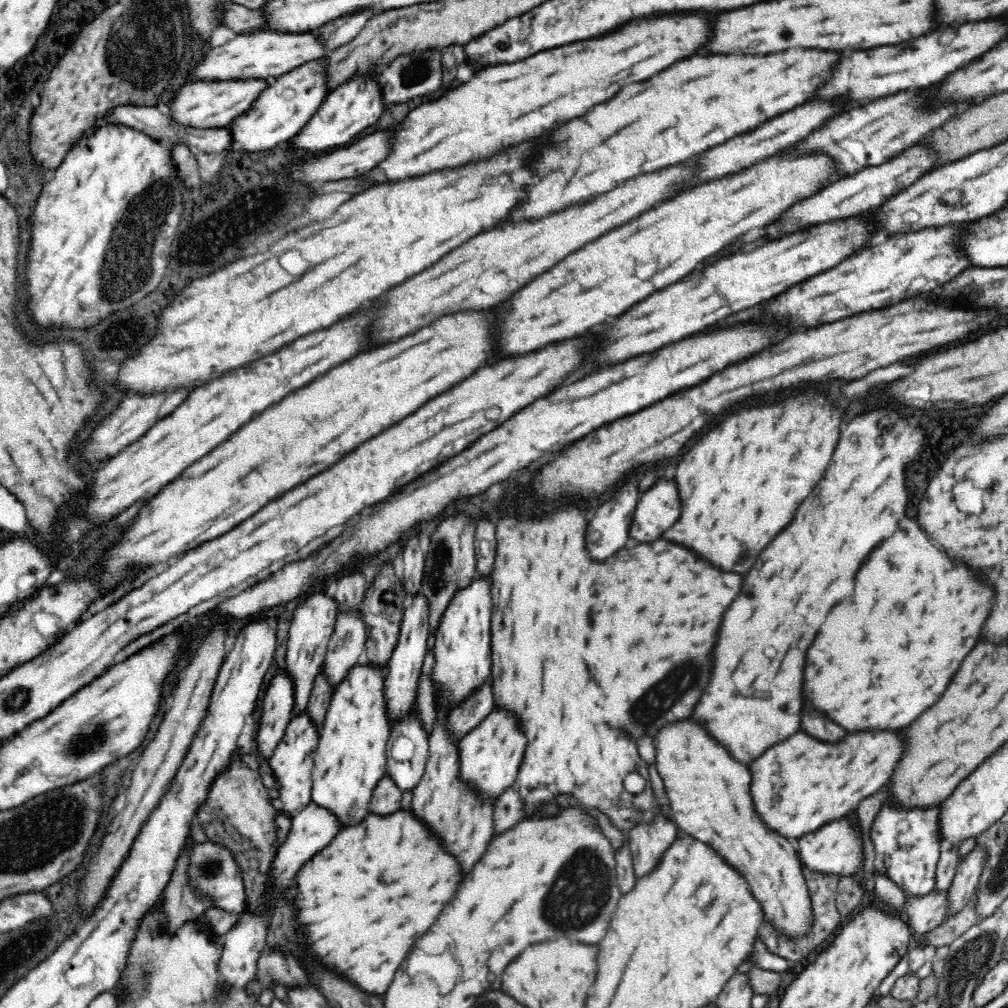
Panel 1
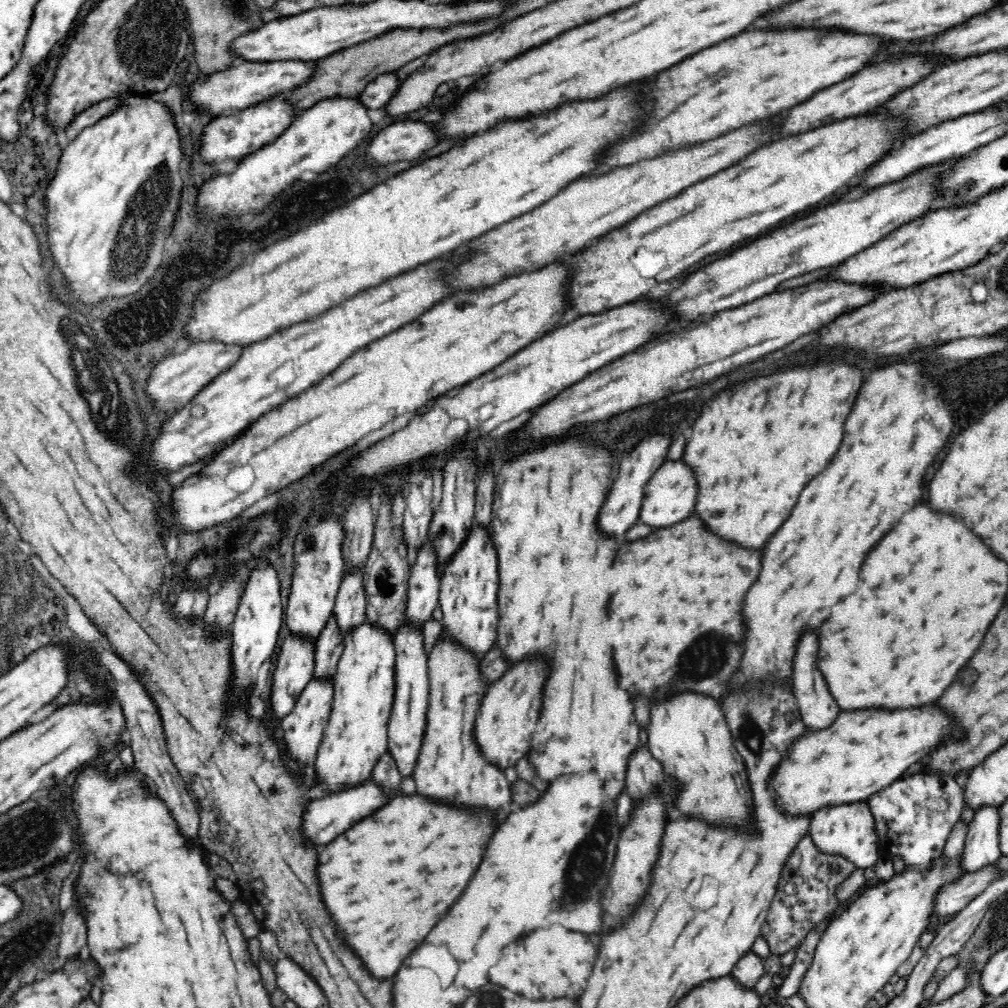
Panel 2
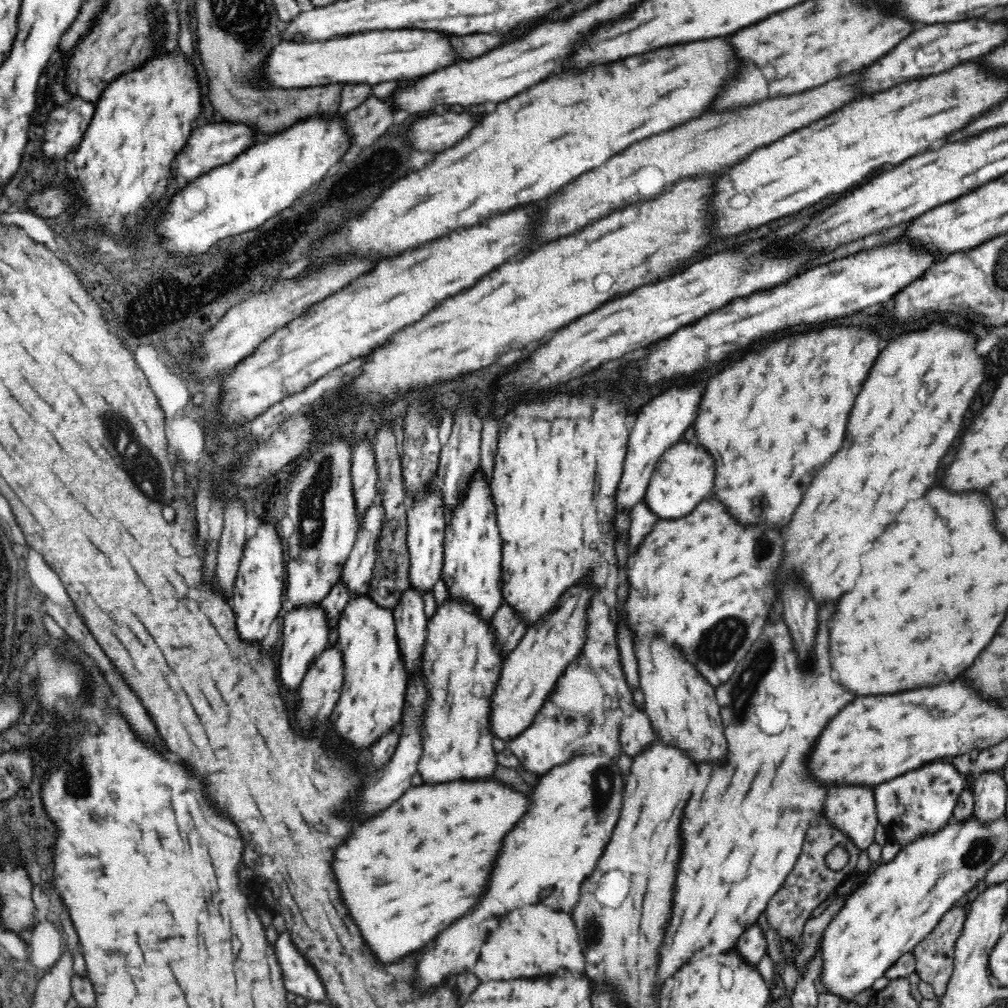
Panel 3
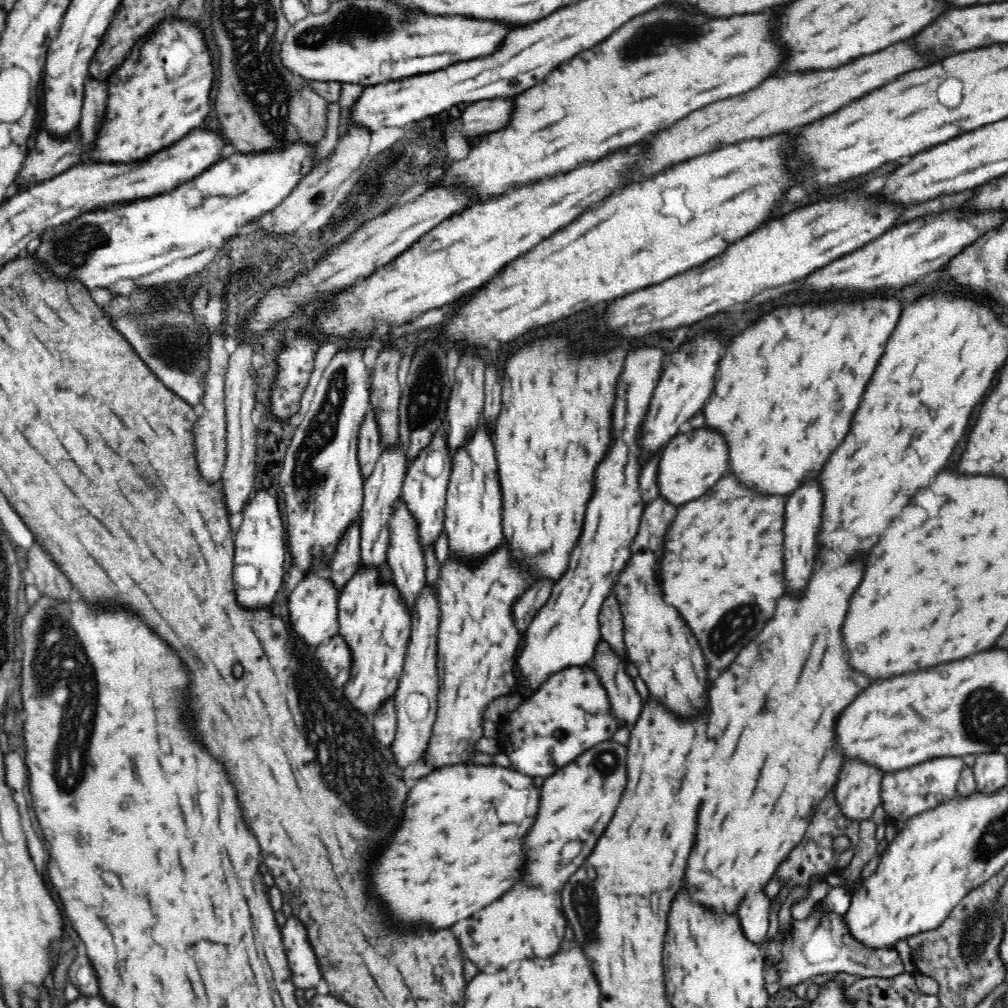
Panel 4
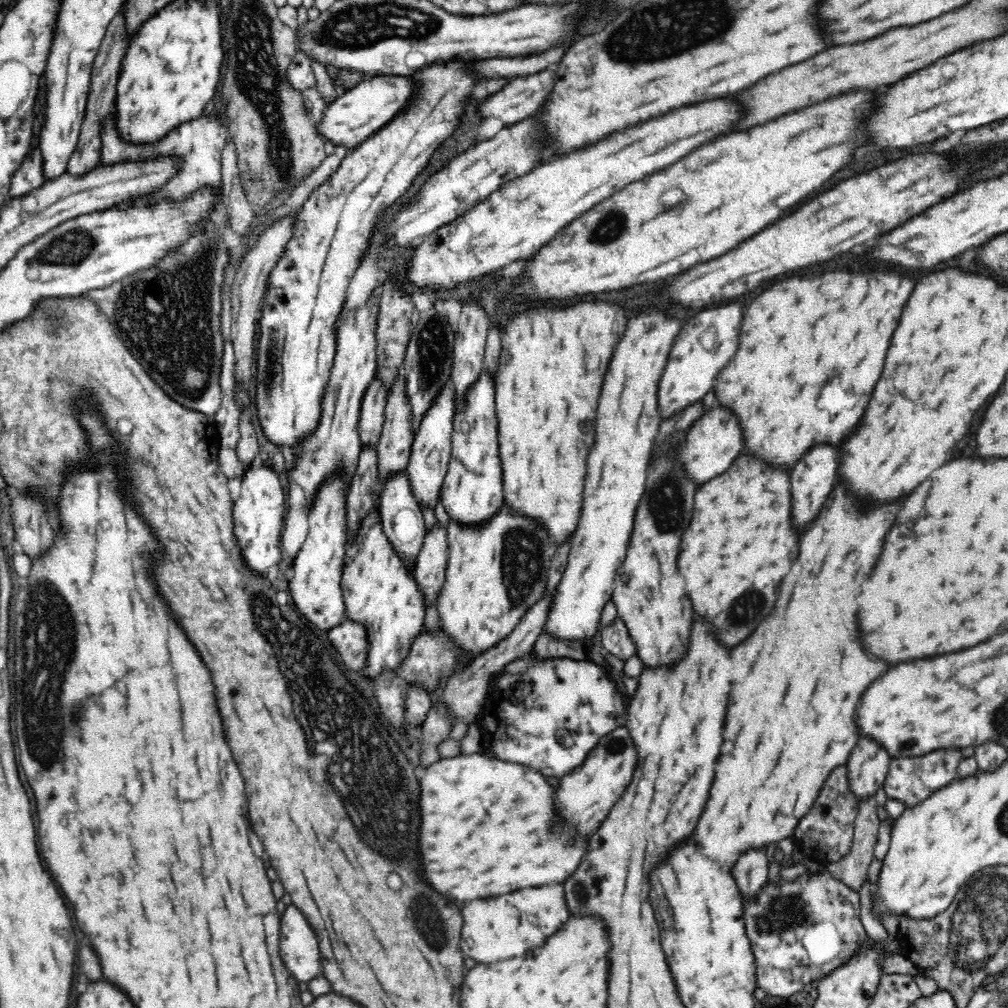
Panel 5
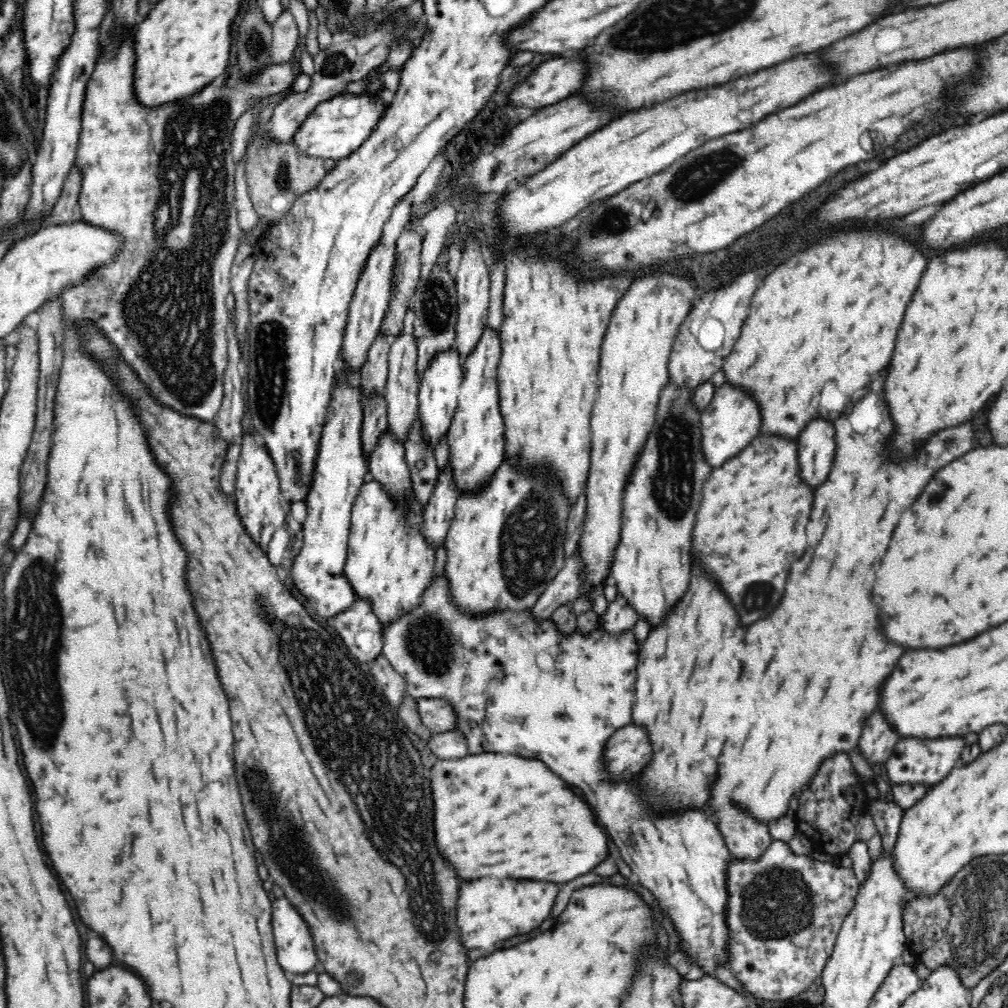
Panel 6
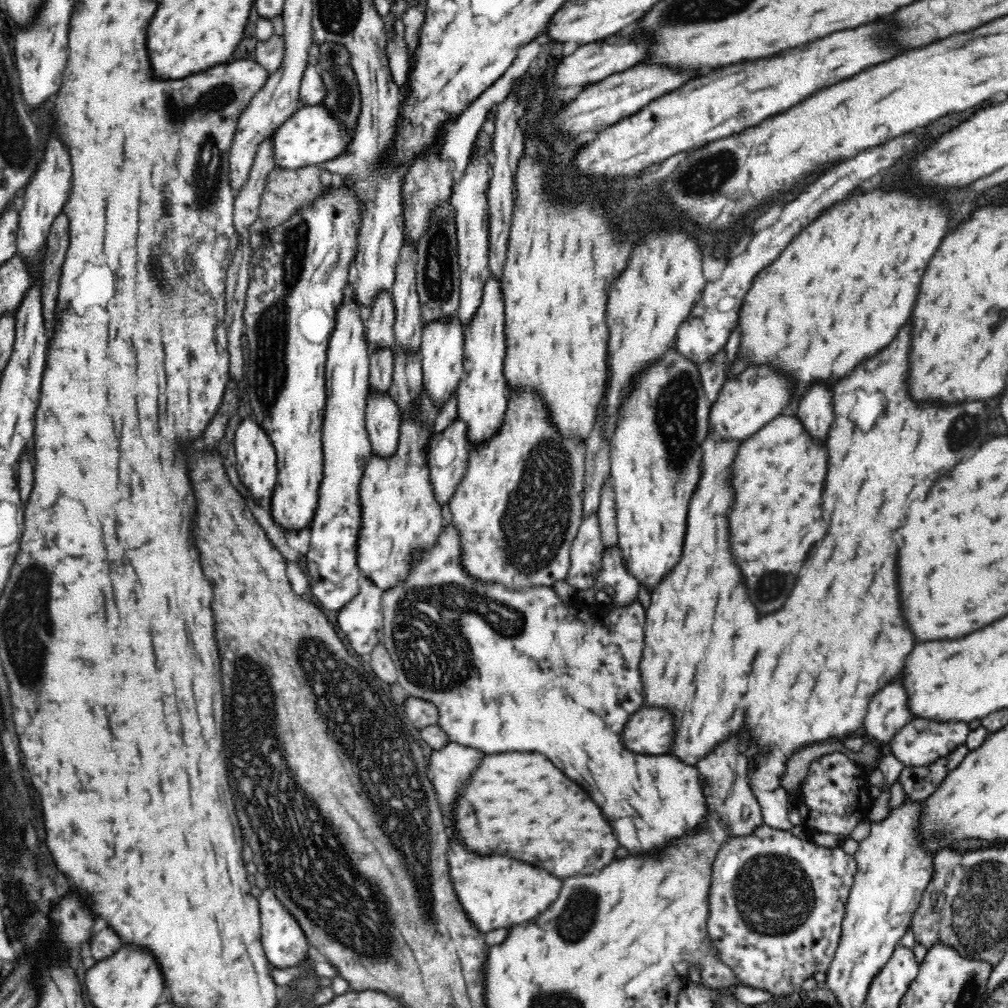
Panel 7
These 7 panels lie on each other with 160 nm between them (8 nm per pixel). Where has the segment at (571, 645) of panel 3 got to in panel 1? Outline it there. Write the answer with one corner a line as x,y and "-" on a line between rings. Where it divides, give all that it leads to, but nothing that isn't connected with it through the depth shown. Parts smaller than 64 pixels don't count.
493,710
478,726
458,742
460,779
480,801
494,803
516,780
520,762
526,750
526,737
520,731
516,717
505,710

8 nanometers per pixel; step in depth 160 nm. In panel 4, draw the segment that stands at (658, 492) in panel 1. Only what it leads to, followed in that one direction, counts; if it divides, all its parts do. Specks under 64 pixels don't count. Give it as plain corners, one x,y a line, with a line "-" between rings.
706,426
688,428
672,438
660,450
656,480
659,496
670,505
680,508
682,504
688,504
706,494
728,472
728,448
724,444
724,438

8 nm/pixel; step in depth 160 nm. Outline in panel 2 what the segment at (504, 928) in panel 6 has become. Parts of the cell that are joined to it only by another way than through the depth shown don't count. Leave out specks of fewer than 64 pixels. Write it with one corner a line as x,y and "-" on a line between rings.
552,926
548,930
536,930
504,950
502,958
490,970
490,980
500,984
516,994
524,994
526,998
580,998
588,976
592,974
592,966
598,951
592,936
581,932
570,932
565,926

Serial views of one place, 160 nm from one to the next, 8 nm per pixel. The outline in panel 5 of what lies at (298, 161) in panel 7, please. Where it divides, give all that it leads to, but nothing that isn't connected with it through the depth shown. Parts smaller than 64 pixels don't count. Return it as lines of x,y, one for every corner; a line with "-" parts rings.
411,77
366,78
340,94
338,100
326,110
324,120
318,123
320,135
342,146
357,146
384,130
398,114
404,114
416,96
415,80

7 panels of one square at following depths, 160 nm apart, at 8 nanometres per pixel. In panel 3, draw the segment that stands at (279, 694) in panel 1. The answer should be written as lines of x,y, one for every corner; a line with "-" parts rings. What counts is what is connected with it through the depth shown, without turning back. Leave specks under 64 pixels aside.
319,606
298,608
298,610
292,610
284,616
281,636
282,649
277,669
280,686
284,692
296,692
298,690
305,674
319,659
320,654
326,650
329,632
328,619
326,619
324,610

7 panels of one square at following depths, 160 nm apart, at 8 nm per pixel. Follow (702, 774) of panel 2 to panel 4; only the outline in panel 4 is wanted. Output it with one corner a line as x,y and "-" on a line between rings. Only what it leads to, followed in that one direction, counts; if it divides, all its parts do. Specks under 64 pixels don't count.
660,496
643,509
641,523
631,546
632,556
614,586
623,614
623,636
629,660
638,669
649,697
654,697
661,706
678,717
692,719
692,716
700,716
708,704
706,662
694,634
684,624
676,608
664,604
654,572
664,556
664,534
678,509

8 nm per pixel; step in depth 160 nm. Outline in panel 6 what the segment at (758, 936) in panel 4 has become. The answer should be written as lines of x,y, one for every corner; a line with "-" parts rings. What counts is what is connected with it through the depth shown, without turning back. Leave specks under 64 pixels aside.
724,805
718,809
717,826
732,860
757,861
773,841
768,825
756,821
736,805

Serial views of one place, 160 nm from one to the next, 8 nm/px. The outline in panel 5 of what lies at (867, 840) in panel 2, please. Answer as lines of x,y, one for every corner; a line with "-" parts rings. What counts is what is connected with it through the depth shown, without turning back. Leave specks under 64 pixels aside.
862,737
857,741
845,764
848,791
856,795
858,802
874,798
876,792
883,788
890,761
886,749
876,745
872,739

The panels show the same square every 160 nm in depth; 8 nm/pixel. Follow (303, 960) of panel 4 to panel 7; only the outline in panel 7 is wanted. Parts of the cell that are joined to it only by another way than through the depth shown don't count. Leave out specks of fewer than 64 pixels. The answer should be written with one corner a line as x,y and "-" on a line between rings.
267,887
262,889
262,895
257,898
261,918
261,941
266,958
274,968
289,968
295,970
302,963
308,962
308,948
305,932
298,926
298,922
288,909
278,900
275,892

